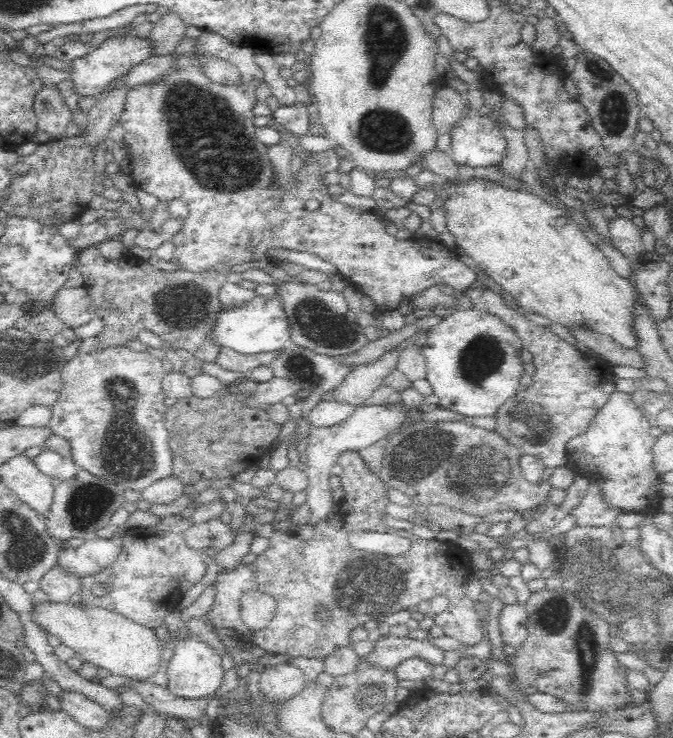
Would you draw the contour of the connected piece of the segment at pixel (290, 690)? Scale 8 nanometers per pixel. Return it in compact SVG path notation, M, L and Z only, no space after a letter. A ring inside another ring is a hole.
M290 660L260 669L259 688L274 699L288 697L290 700L297 696L306 683L306 673Z

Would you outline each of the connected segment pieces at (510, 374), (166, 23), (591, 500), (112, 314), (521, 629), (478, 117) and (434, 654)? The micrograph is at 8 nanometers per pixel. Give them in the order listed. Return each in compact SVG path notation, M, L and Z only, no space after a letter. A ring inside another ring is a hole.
M474 309L457 311L431 328L423 346L426 382L438 398L438 407L470 417L492 417L500 403L522 388L520 339L501 320Z
M170 11L161 16L160 20L152 25L150 34L146 38L152 52L148 58L160 58L172 53L184 38L186 27L175 12Z
M594 482L588 487L584 500L574 508L575 524L581 527L606 527L615 525L614 520L620 512L608 508L599 498L598 485Z
M97 246L78 252L74 267L83 276L83 287L87 290L95 312L104 318L105 325L95 338L82 341L80 349L126 343L136 338L142 329L186 349L202 362L213 362L219 346L203 338L211 325L211 316L217 311L217 288L227 280L227 275L216 269L190 271L177 269L164 272L153 268L146 260L138 259L128 250L122 256L107 261Z
M518 601L512 604L502 604L502 608L498 610L498 628L500 628L500 636L504 643L515 648L522 642L526 636L526 619L524 604Z
M467 98L463 100L459 117L451 124L449 134L450 147L448 151L459 165L485 167L500 165L500 162L502 162L506 144L506 137L502 128L494 123L494 119L490 115L480 113L480 110L472 108Z
M390 633L382 636L376 642L376 648L368 656L368 659L382 665L382 667L396 668L399 662L412 657L424 658L435 666L442 664L444 650L438 648L431 638L418 640L408 637L396 637Z

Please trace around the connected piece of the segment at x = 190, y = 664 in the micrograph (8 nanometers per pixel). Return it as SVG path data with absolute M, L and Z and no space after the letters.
M186 626L179 631L180 636L170 641L172 656L166 664L166 690L180 698L202 698L210 696L218 690L222 682L224 670L222 669L220 655L216 650L200 640L200 636Z

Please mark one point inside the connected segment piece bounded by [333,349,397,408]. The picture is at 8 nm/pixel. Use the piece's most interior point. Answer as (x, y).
(358, 386)

